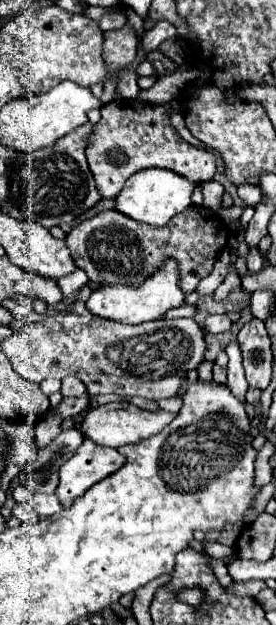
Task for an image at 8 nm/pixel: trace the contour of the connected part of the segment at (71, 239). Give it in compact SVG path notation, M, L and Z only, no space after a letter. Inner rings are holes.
M204 206L186 208L176 214L166 226L146 226L144 222L134 222L118 210L104 210L90 220L84 220L72 228L66 236L66 244L78 268L82 268L90 282L102 284L130 284L138 286L148 276L152 276L164 256L176 256L180 264L180 286L186 294L196 290L198 282L212 272L218 254L228 246L230 230L220 220L220 216Z

